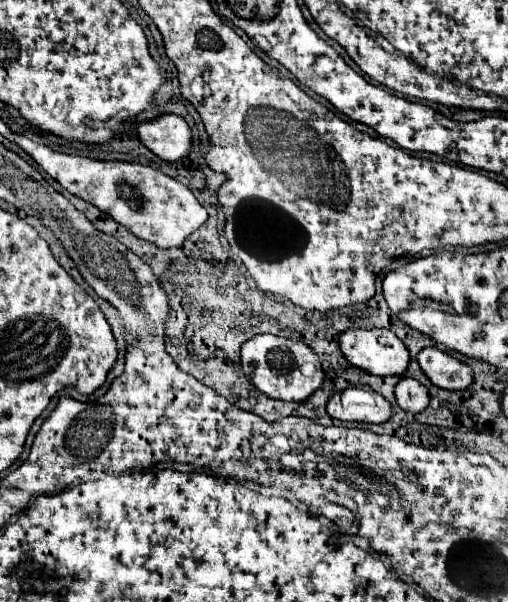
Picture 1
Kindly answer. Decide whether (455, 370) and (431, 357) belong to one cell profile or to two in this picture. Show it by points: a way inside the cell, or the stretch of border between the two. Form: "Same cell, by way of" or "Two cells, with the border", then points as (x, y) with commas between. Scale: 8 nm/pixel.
Same cell, by way of (443, 365)

